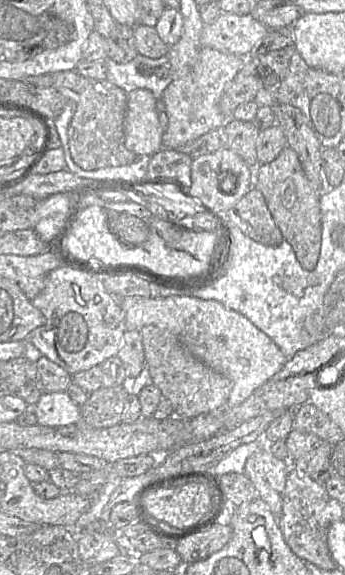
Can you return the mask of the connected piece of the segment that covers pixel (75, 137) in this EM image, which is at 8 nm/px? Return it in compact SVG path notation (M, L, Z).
M76 70L54 73L54 86L69 100L76 103L76 111L68 127L68 145L73 161L87 171L105 167L124 166L133 163L138 156L125 145L124 119L127 107L127 94L122 88L108 80L96 80L79 74Z

